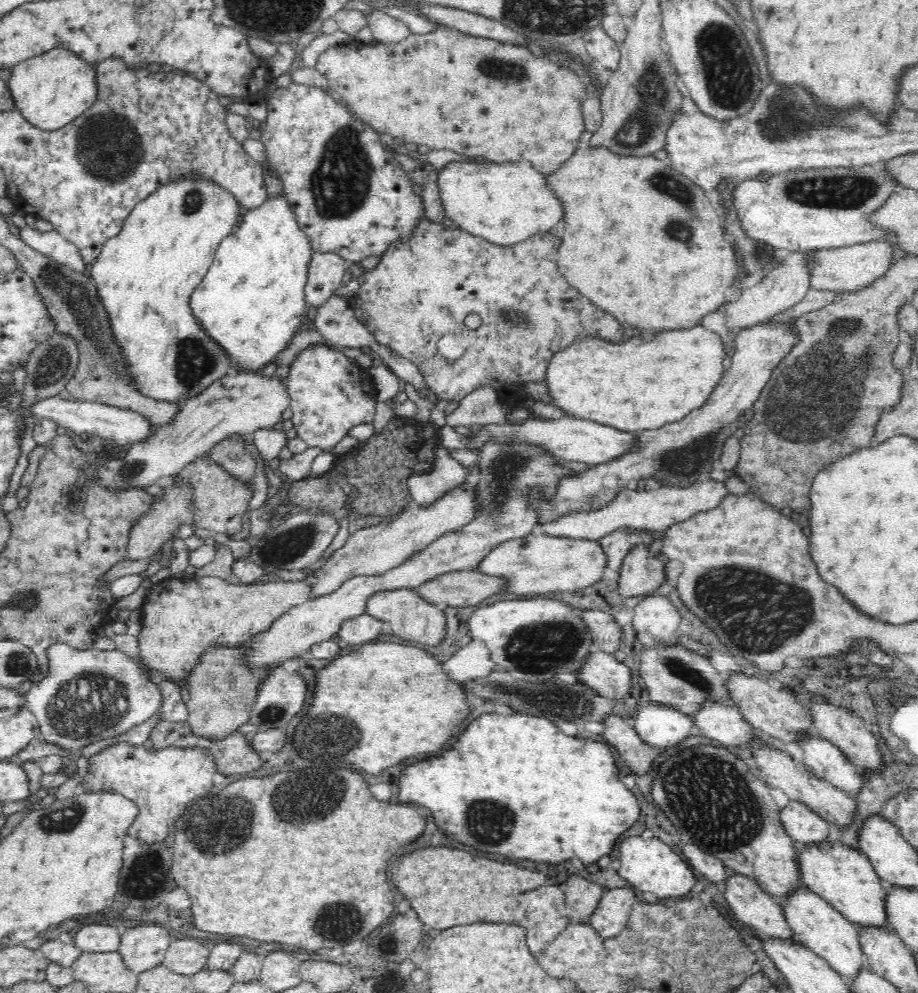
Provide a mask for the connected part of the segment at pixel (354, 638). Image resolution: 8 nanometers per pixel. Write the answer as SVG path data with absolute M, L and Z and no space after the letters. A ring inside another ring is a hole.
M367 612L341 624L339 636L347 644L364 644L376 640L376 636L388 630L387 625Z

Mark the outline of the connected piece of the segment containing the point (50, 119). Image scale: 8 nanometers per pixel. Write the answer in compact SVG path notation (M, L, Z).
M56 46L11 68L8 88L14 104L34 126L56 130L80 116L97 97L96 66L80 54Z

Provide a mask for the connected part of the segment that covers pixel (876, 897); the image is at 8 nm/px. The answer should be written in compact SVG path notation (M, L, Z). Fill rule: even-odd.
M822 842L817 846L802 846L798 854L801 884L823 898L859 928L890 928L886 912L887 887L869 859L860 850Z

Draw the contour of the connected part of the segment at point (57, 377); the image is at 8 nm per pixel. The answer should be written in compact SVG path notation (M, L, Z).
M53 334L48 340L39 342L29 354L24 365L27 370L22 392L22 395L24 395L24 408L16 410L16 414L18 416L27 415L25 410L32 401L37 401L50 395L58 395L62 392L66 384L68 384L69 378L72 378L76 365L77 348L73 344L73 340Z

